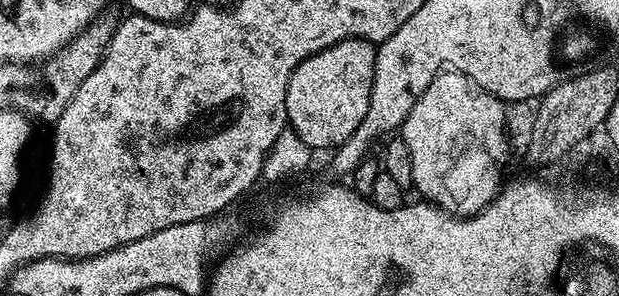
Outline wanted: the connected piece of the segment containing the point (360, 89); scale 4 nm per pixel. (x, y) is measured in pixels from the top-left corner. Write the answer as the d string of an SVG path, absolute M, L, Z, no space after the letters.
M352 37L327 47L299 63L287 83L287 125L314 151L332 151L363 123L371 103L377 50L374 42Z

